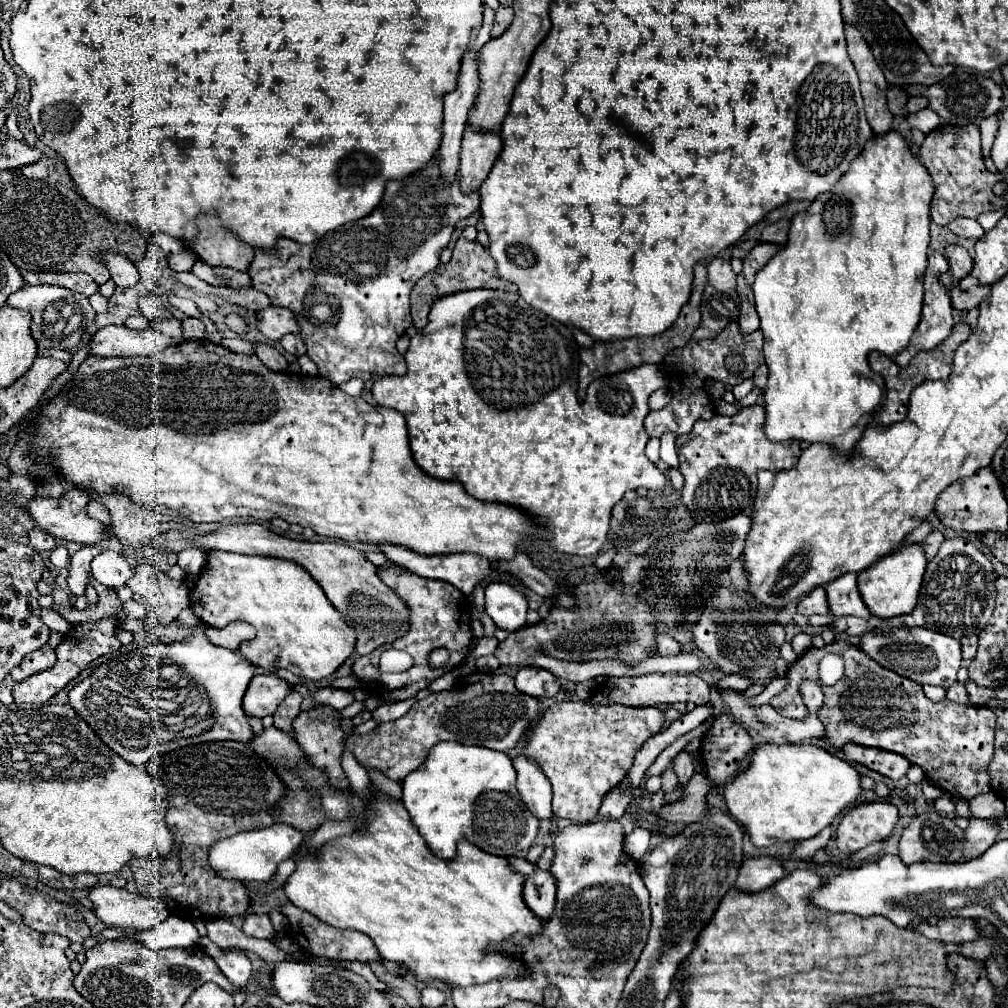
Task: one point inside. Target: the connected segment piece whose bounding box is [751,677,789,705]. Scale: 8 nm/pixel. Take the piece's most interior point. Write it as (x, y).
(777, 685)

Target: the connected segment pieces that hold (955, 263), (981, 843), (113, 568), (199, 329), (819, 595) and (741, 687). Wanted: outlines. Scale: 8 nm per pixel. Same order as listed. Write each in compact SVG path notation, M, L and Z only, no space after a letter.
M947 247L947 257L949 257L951 267L967 267L969 269L973 265L967 249L963 249L963 247Z
M971 819L969 827L965 829L967 847L965 847L965 853L963 853L963 861L985 853L987 847L991 847L997 841L999 831L1001 831L999 823L993 823L989 819Z
M103 551L91 561L91 573L99 583L107 585L109 589L117 589L131 579L133 569L123 555L113 551Z
M193 317L183 319L183 337L185 339L203 339L205 325L201 323L201 319L193 319Z
M815 587L811 593L807 593L799 603L797 603L797 611L805 617L819 613L819 615L829 615L829 607L827 607L827 593L823 587Z
M732 674L724 677L717 683L717 687L735 689L744 692L751 685L751 679L745 675Z

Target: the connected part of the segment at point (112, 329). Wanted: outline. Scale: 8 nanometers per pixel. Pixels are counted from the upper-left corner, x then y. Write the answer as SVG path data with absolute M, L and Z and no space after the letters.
M107 325L89 341L89 355L95 357L133 357L153 355L173 345L173 341L157 329L135 331L125 325Z

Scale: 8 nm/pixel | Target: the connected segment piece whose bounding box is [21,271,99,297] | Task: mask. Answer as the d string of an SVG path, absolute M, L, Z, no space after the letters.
M23 271L21 273L25 283L29 285L39 285L39 283L47 283L47 285L59 285L59 287L67 287L71 291L83 293L83 295L93 295L97 293L99 285L85 273L29 273Z

